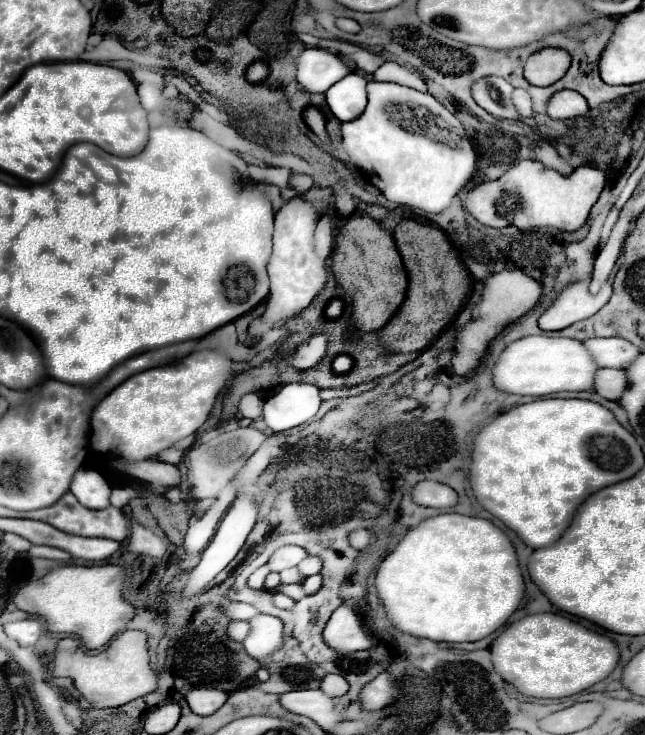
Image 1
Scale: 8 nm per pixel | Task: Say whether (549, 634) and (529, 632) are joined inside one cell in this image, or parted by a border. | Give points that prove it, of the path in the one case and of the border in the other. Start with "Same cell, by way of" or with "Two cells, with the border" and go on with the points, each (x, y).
Same cell, by way of (539, 642)

